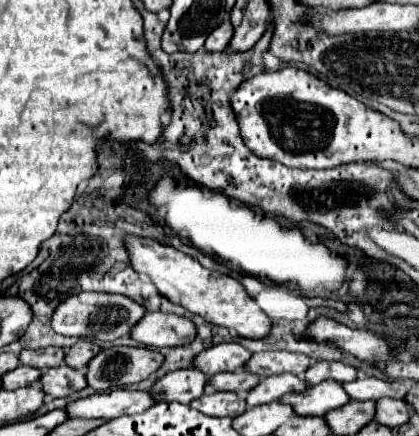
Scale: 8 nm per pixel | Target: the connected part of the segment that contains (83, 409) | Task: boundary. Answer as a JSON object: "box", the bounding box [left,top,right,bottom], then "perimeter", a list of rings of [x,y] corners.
{"box":[66,388,154,418],"perimeter":[[[116,388],[110,392],[102,394],[92,394],[88,398],[74,400],[66,404],[68,418],[118,418],[124,414],[138,414],[154,406],[154,398],[150,398],[148,392],[140,390],[126,390],[126,388]]]}

